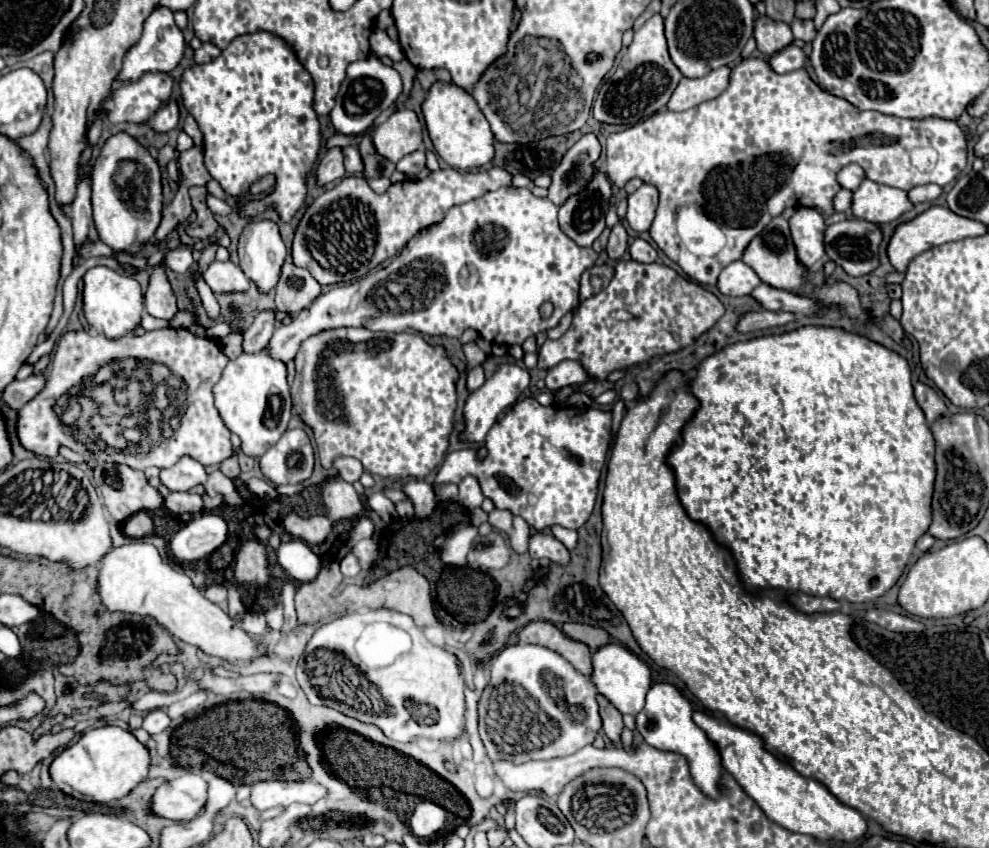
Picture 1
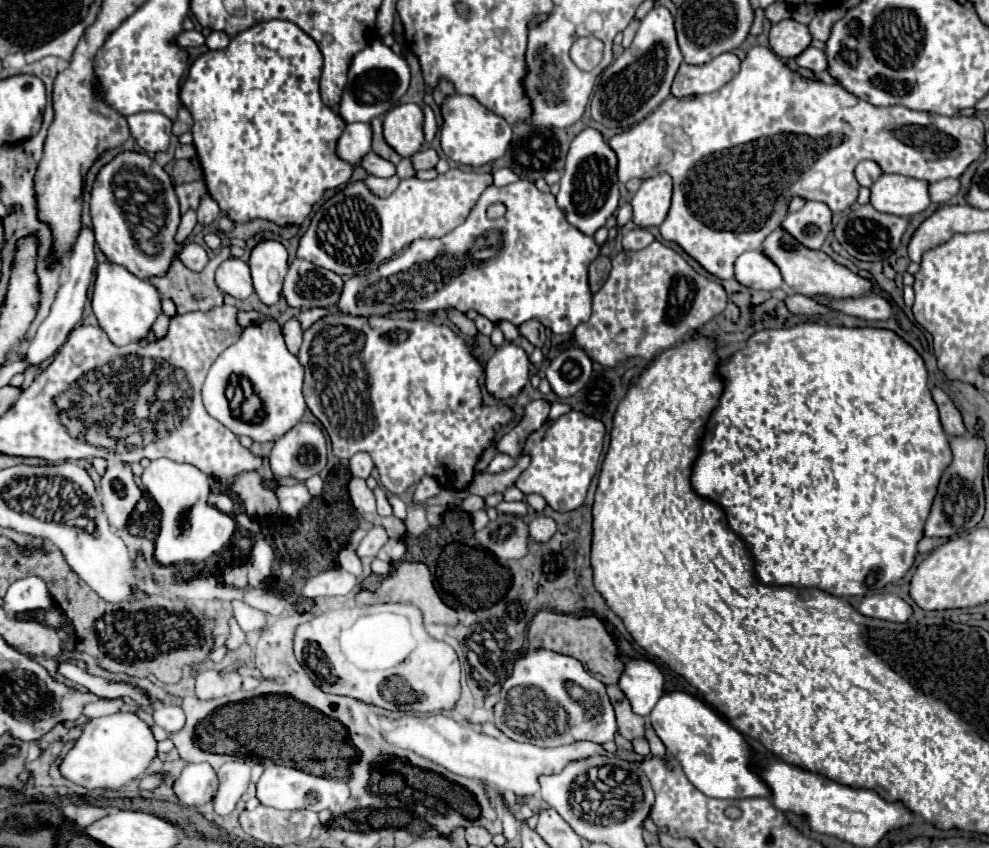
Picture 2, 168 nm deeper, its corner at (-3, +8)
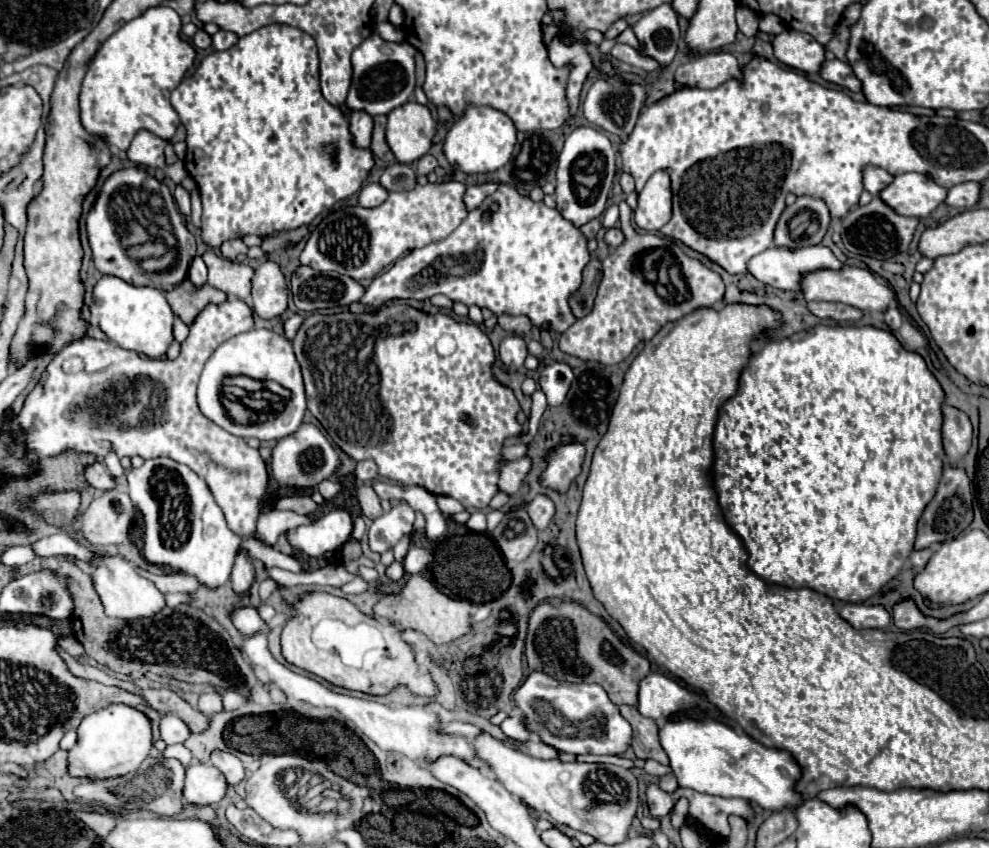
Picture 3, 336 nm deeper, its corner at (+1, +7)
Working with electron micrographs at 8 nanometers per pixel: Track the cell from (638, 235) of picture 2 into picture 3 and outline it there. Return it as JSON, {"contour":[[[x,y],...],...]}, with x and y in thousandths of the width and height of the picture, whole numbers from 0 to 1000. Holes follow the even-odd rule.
{"contour":[[[624,268],[614,270],[614,275],[612,275],[612,287],[614,287],[614,289],[626,291],[626,289],[630,289],[630,284],[632,284],[632,277],[630,277],[628,270],[624,270]]]}

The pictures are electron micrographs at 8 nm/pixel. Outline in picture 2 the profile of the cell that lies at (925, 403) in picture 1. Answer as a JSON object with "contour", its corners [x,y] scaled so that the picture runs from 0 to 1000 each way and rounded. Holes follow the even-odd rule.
{"contour":[[[943,458],[941,465],[943,465],[943,472],[949,481],[949,491],[951,491],[951,500],[956,505],[956,509],[960,514],[974,514],[976,512],[976,500],[974,500],[972,486],[966,481],[964,472],[951,458]]]}

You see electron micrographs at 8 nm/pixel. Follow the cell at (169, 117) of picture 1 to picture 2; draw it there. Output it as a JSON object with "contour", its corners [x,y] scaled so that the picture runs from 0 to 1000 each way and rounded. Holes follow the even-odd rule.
{"contour":[[[141,132],[128,139],[132,160],[143,172],[143,177],[159,182],[171,175],[175,144],[161,132]]]}

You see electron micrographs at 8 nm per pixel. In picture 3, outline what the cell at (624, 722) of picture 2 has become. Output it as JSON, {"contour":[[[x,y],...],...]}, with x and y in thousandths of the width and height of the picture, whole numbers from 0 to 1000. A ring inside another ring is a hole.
{"contour":[[[626,831],[628,846],[636,850],[638,860],[640,860],[640,871],[638,871],[638,881],[642,886],[642,890],[646,895],[662,895],[670,902],[676,900],[668,876],[666,876],[666,867],[664,867],[664,853],[650,846],[640,831]]]}

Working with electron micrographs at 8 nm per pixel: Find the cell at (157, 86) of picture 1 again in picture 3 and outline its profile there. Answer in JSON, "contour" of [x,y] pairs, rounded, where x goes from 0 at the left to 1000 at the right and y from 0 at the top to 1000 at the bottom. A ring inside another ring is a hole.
{"contour":[[[159,6],[128,25],[98,58],[80,114],[82,145],[96,164],[104,164],[108,171],[128,178],[141,152],[149,152],[167,166],[177,159],[181,136],[173,126],[171,112],[197,72],[197,58],[185,51],[181,34],[183,22],[179,13]]]}

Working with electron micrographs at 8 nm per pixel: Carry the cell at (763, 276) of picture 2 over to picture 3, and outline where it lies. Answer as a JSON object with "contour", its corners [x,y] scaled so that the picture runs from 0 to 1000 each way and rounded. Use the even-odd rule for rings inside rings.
{"contour":[[[822,289],[822,291],[810,291],[804,296],[798,296],[794,291],[778,291],[771,298],[763,301],[755,310],[755,320],[769,331],[771,336],[784,338],[784,341],[796,341],[796,343],[808,343],[808,329],[824,317],[848,317],[850,310],[846,303],[840,298],[840,294],[832,289]]]}

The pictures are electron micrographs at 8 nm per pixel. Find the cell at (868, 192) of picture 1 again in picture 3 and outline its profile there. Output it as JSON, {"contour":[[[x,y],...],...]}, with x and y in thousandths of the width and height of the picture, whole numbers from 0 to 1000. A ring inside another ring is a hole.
{"contour":[[[931,204],[907,206],[891,228],[891,237],[915,256],[937,256],[953,239],[958,223]]]}

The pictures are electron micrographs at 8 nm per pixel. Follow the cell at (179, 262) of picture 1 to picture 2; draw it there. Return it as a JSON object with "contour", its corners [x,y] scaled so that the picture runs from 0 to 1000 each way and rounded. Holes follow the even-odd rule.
{"contour":[[[189,285],[185,292],[185,300],[183,300],[183,309],[195,321],[203,321],[207,316],[207,311],[211,309],[211,304],[209,304],[209,297],[205,290],[201,290],[199,285]]]}

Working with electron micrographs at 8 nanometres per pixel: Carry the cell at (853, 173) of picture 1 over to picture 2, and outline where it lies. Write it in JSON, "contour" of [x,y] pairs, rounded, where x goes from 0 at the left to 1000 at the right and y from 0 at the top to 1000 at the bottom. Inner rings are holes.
{"contour":[[[873,189],[873,191],[869,191],[867,198],[865,198],[865,208],[867,208],[869,217],[871,217],[871,219],[877,219],[877,222],[881,222],[881,217],[883,217],[891,205],[893,205],[893,200],[891,200],[885,191],[881,191],[881,189]]]}

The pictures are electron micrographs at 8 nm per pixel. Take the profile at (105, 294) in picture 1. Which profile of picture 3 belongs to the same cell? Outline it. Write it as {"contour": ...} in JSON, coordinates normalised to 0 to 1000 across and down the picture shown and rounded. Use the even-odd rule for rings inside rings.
{"contour":[[[104,324],[94,338],[90,364],[102,390],[124,412],[132,412],[149,421],[161,421],[175,402],[175,367],[169,360],[165,343],[157,338],[137,338],[116,324]]]}

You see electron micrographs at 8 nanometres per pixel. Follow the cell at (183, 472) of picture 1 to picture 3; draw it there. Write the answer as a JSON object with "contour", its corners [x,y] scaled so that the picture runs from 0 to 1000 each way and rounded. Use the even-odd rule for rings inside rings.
{"contour":[[[149,541],[141,553],[128,558],[130,586],[137,591],[147,612],[145,657],[155,666],[169,666],[183,676],[197,678],[209,692],[225,690],[236,671],[238,652],[246,644],[255,659],[263,660],[270,670],[280,669],[297,676],[305,673],[303,664],[262,637],[240,633],[217,593],[209,570],[189,548],[173,541]]]}

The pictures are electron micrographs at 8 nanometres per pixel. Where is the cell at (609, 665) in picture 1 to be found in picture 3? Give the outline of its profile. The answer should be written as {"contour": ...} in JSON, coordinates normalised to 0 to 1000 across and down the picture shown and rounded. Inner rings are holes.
{"contour":[[[656,794],[646,803],[644,838],[656,848],[676,846],[689,836],[699,836],[707,831],[707,822],[691,813],[685,803],[668,796]]]}

